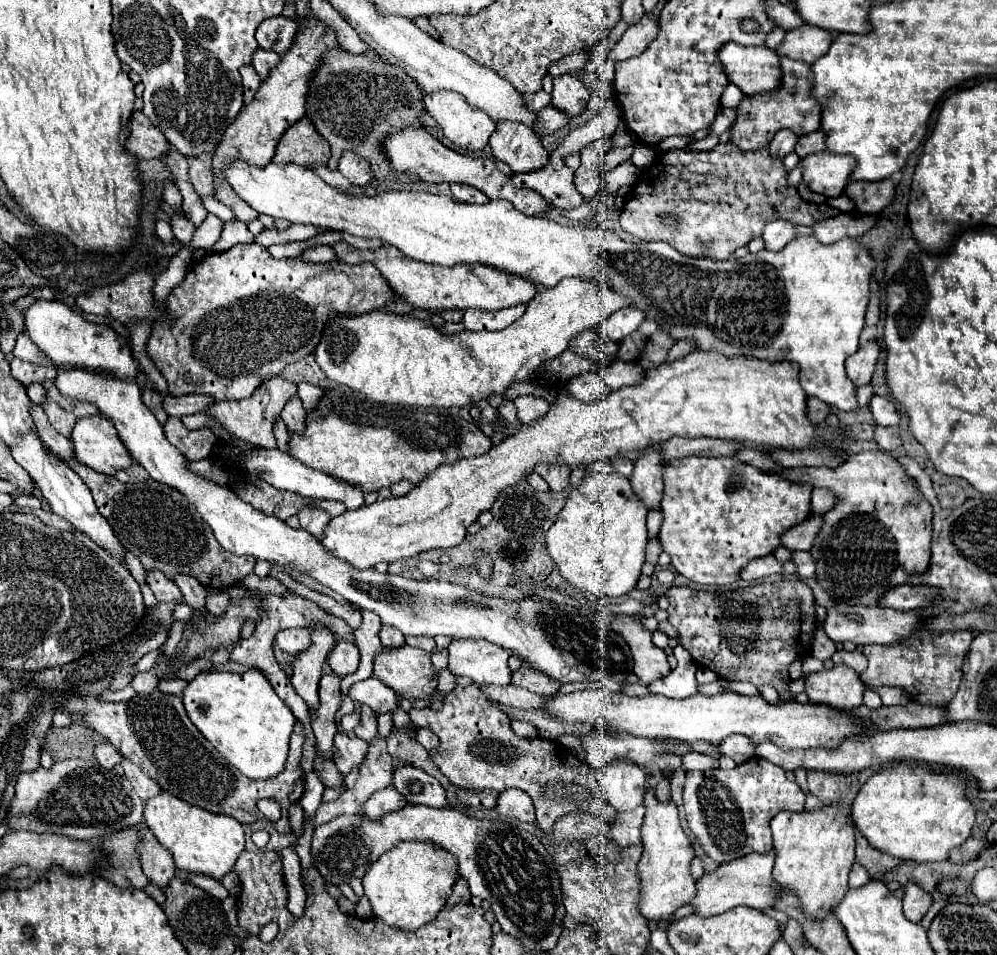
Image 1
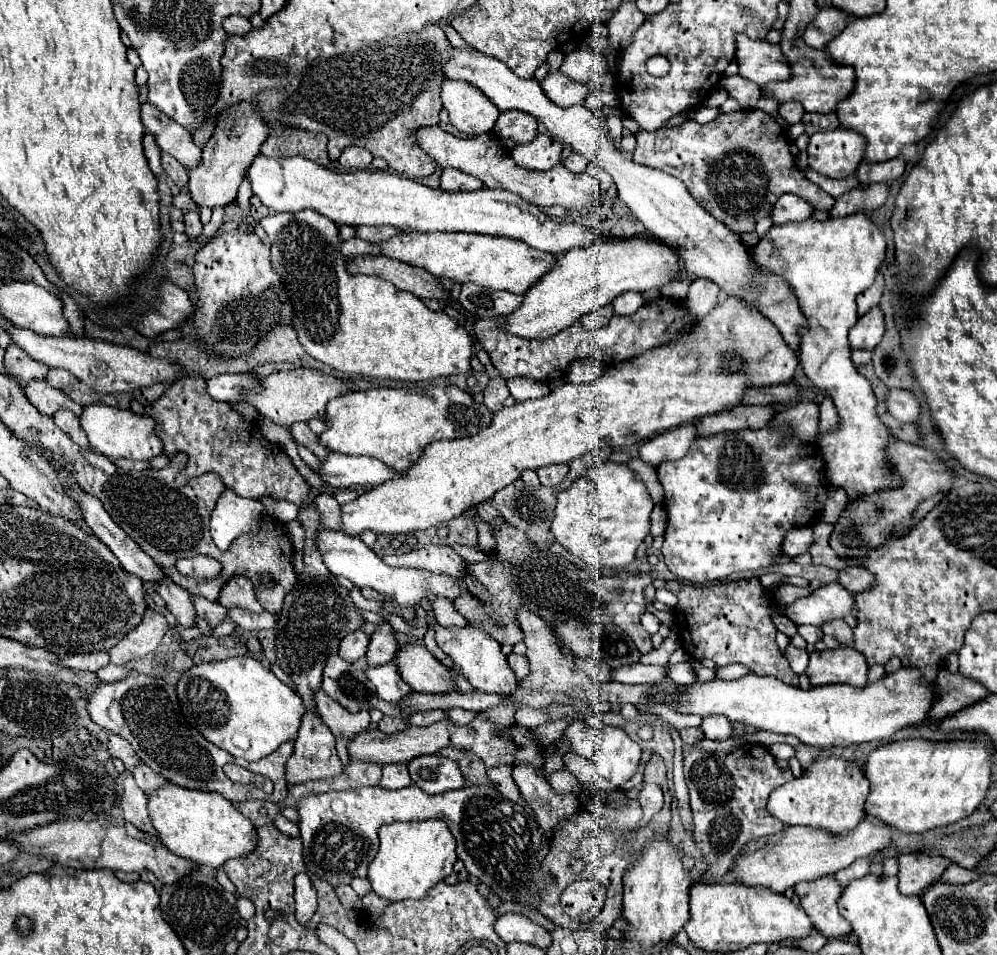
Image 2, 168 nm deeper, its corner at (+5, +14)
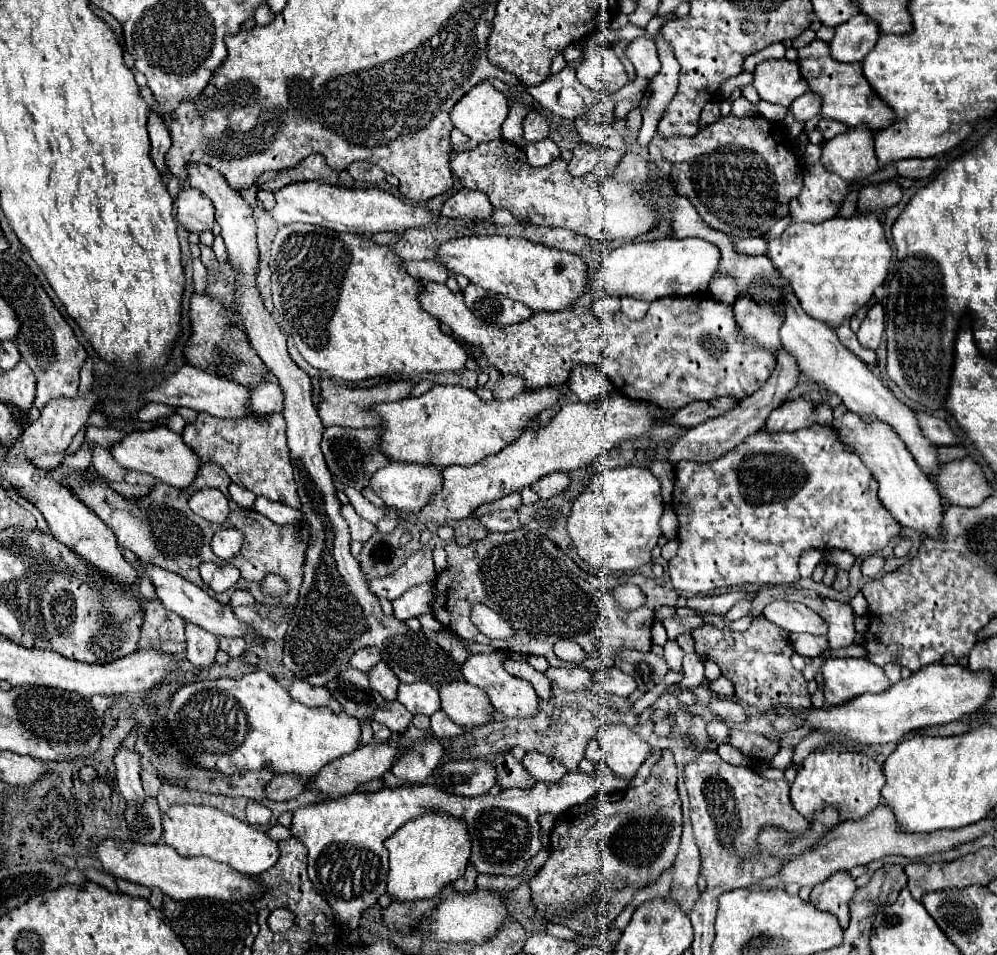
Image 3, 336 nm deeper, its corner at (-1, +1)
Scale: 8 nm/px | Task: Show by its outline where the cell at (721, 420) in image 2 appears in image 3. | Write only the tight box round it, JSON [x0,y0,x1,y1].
[763,396,817,432]

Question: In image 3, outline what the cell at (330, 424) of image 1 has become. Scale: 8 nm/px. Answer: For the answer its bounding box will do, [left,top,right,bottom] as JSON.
[373,384,571,466]

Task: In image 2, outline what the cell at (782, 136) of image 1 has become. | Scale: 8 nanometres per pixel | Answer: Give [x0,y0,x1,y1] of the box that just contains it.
[779,103,805,125]

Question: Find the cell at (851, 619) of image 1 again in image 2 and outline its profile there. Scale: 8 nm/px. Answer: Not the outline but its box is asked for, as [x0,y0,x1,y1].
[787,581,855,625]

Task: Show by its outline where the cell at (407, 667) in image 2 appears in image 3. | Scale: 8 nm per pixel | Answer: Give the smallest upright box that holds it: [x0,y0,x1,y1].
[439,682,495,728]

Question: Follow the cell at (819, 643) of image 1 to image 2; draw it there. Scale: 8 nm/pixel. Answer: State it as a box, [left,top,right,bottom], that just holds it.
[797,625,823,643]

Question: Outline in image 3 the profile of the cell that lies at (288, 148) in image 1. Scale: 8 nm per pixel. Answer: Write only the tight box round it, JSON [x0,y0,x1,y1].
[259,154,337,192]

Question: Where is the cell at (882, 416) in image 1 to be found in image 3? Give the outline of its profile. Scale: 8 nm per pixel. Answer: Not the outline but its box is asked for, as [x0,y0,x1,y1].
[917,412,961,446]

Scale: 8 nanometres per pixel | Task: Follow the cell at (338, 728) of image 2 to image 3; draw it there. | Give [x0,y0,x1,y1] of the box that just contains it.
[289,680,341,712]

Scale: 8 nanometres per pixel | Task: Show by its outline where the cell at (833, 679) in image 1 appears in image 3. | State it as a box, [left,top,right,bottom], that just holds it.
[821,658,891,706]

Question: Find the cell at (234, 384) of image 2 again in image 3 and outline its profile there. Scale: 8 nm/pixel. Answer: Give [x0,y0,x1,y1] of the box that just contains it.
[251,382,283,412]

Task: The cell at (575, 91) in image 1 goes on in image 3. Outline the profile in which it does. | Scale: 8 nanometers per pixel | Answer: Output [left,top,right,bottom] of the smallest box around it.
[577,40,629,94]

